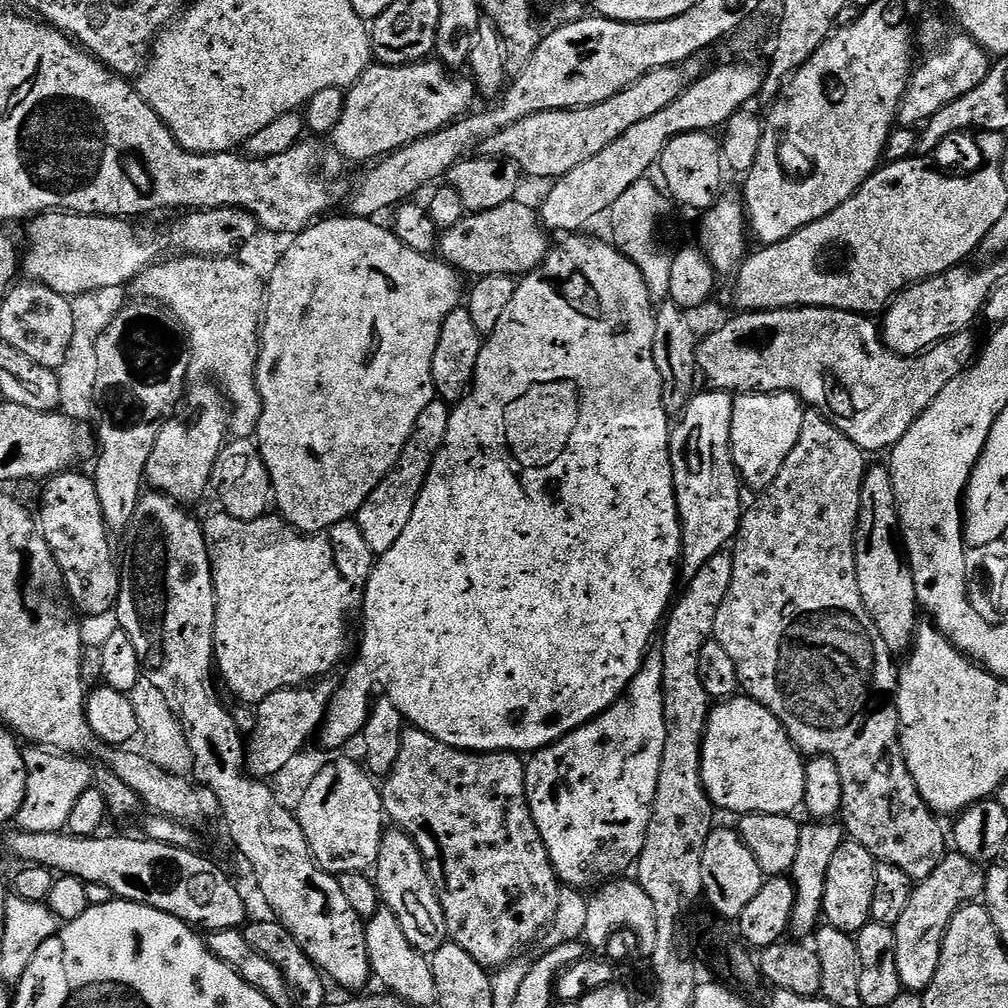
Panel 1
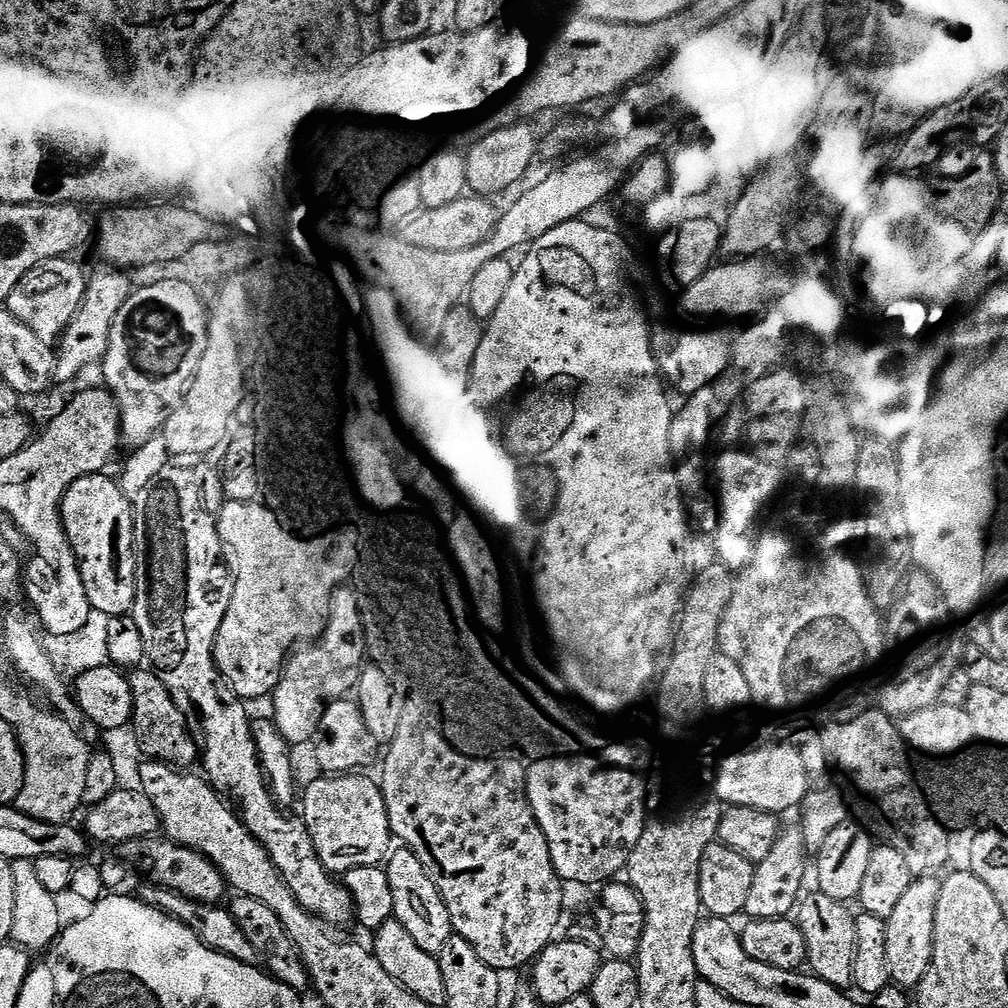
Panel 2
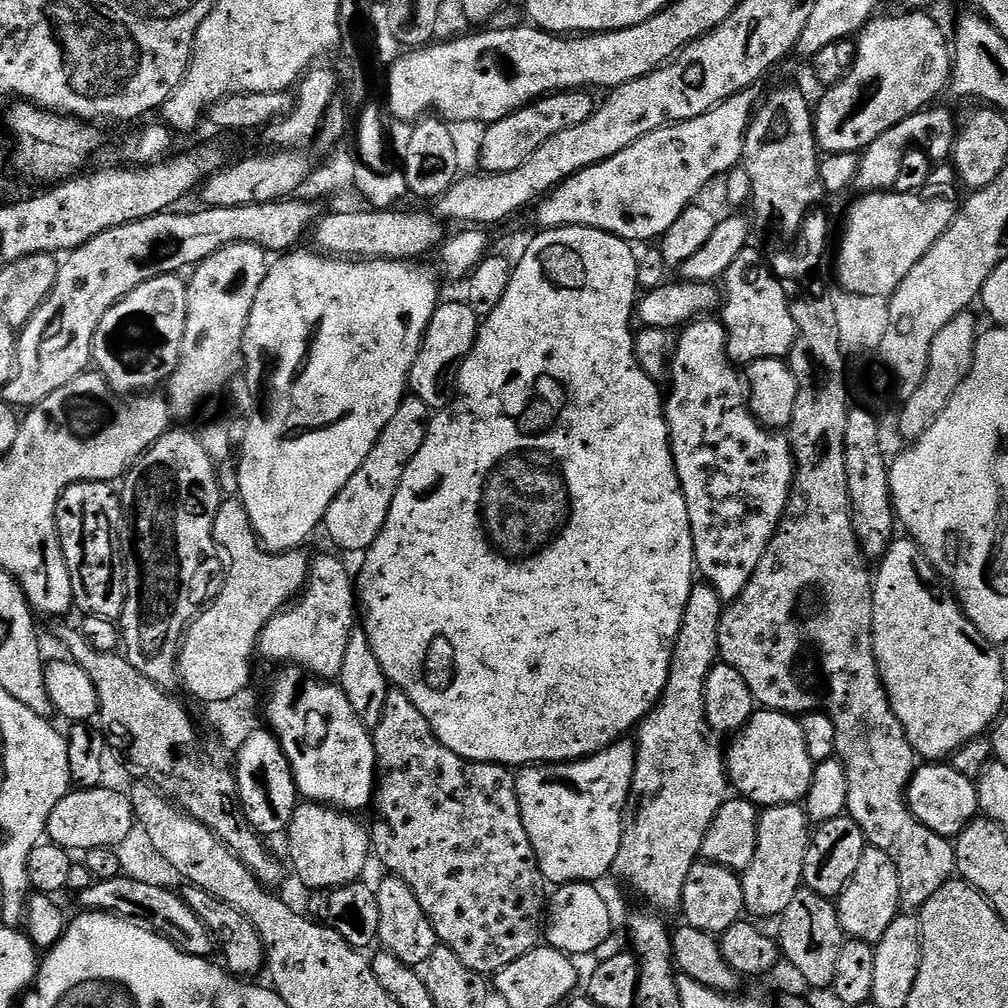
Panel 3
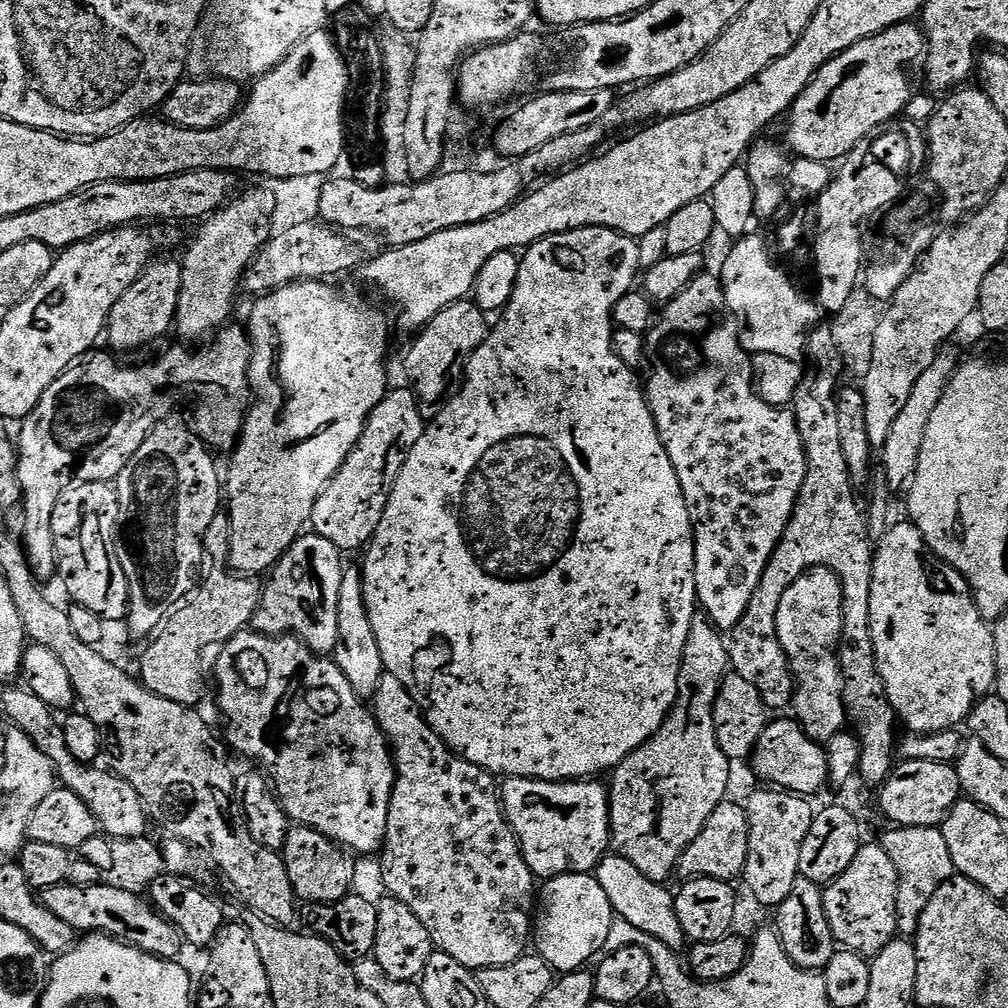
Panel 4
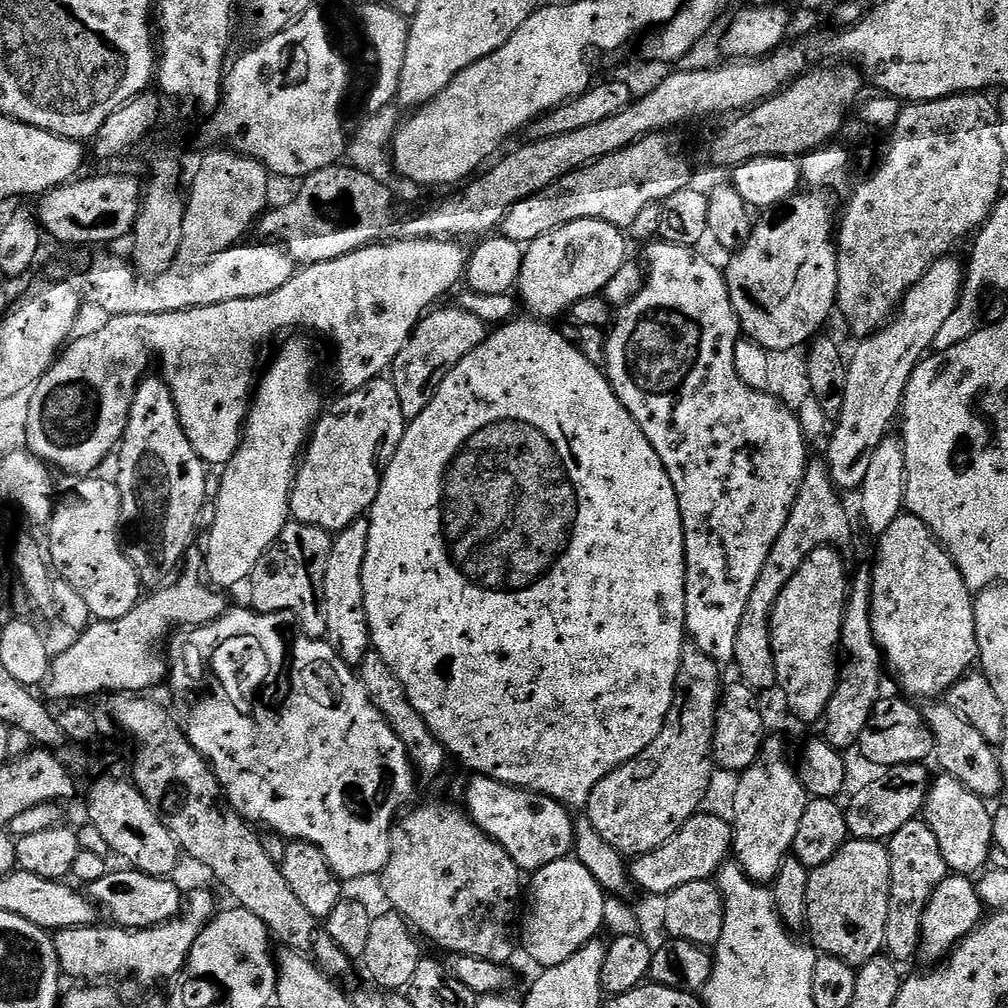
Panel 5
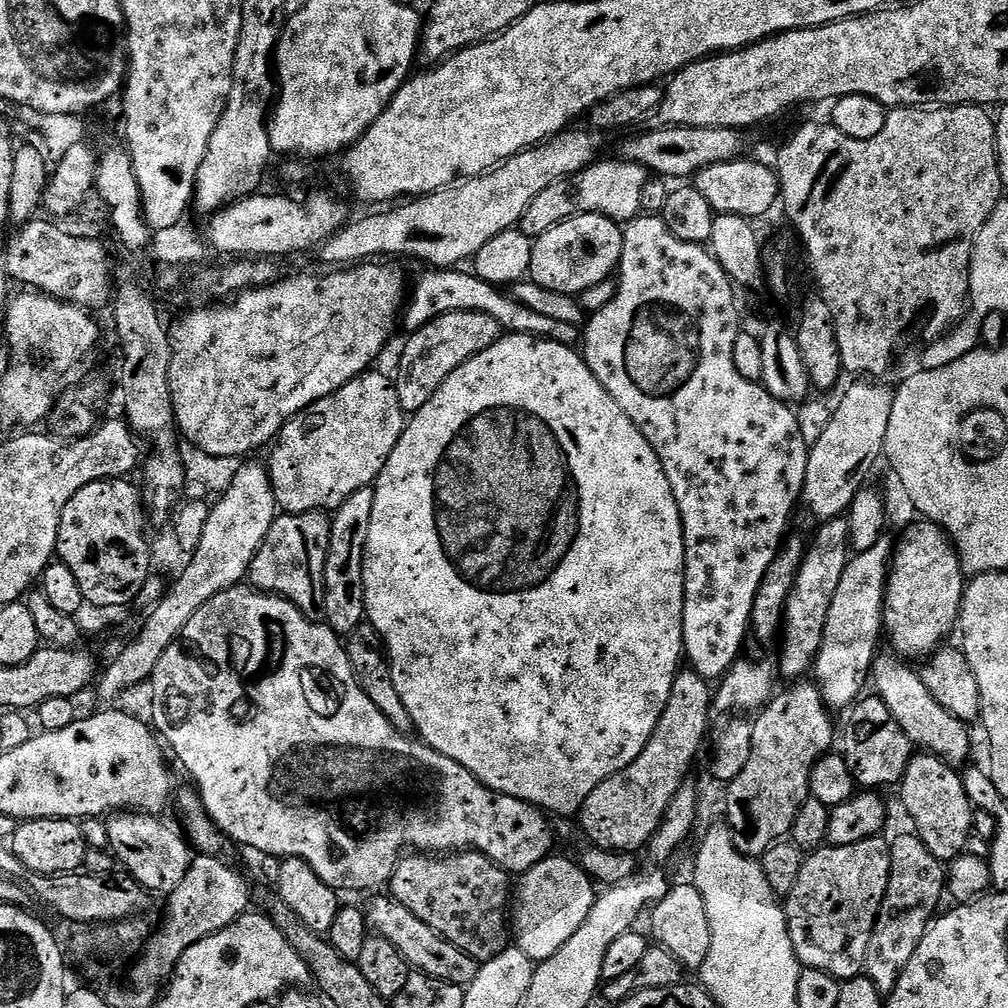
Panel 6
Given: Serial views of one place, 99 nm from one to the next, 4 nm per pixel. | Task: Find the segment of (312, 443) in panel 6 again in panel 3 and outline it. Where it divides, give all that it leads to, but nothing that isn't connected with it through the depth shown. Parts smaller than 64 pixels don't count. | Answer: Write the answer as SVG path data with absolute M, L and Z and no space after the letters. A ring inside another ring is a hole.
M404 399L392 421L384 427L374 450L370 450L366 462L362 462L358 474L354 474L338 498L330 502L330 510L326 510L322 528L328 531L329 538L341 548L341 553L363 554L376 541L378 534L382 534L382 526L386 526L386 514L390 514L390 506L402 482L402 474L410 466L414 454L418 454L424 436L428 433L426 421L429 416L430 410L421 400Z

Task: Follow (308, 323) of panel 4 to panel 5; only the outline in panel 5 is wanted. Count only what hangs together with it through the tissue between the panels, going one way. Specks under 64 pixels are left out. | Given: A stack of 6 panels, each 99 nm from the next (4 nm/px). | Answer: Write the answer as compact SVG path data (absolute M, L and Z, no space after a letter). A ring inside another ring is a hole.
M292 340L276 356L276 361L268 368L264 381L259 381L250 404L248 419L244 425L242 439L234 458L223 465L219 473L221 490L214 499L216 517L208 532L208 553L204 564L208 567L209 585L217 589L232 588L251 577L258 562L267 554L290 522L292 510L292 484L296 481L298 461L305 451L312 429L322 415L320 392L312 388L312 375L316 372L316 360L312 352L300 340Z

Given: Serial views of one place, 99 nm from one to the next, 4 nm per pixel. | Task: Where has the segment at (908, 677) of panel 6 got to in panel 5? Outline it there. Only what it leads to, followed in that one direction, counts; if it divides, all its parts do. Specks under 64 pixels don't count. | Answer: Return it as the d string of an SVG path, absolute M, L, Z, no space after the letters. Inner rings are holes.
M947 702L929 703L922 713L925 722L933 732L934 742L936 743L934 760L940 763L939 771L943 775L952 776L958 782L962 782L962 786L966 786L976 796L991 798L991 796L998 795L1006 784L1006 777L1000 769L1000 757L997 749L988 744L986 738L982 738L982 734L978 734L978 730L974 730L974 726L970 726L970 722L966 722L966 718L962 718L962 714L955 712L951 704Z

